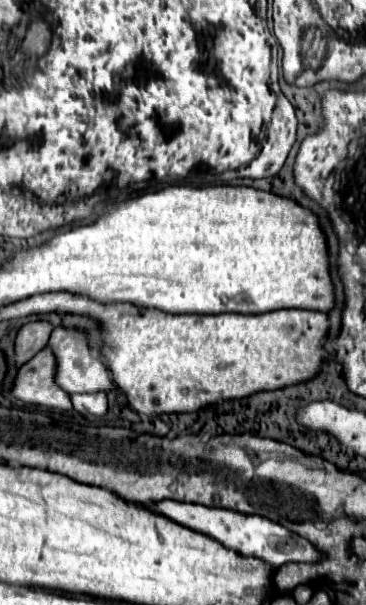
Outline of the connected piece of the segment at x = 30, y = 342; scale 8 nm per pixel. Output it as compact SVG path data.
M34 321L34 323L26 323L18 335L16 335L16 365L24 365L26 361L30 361L42 347L46 347L46 341L52 333L52 325L44 323L44 321Z

